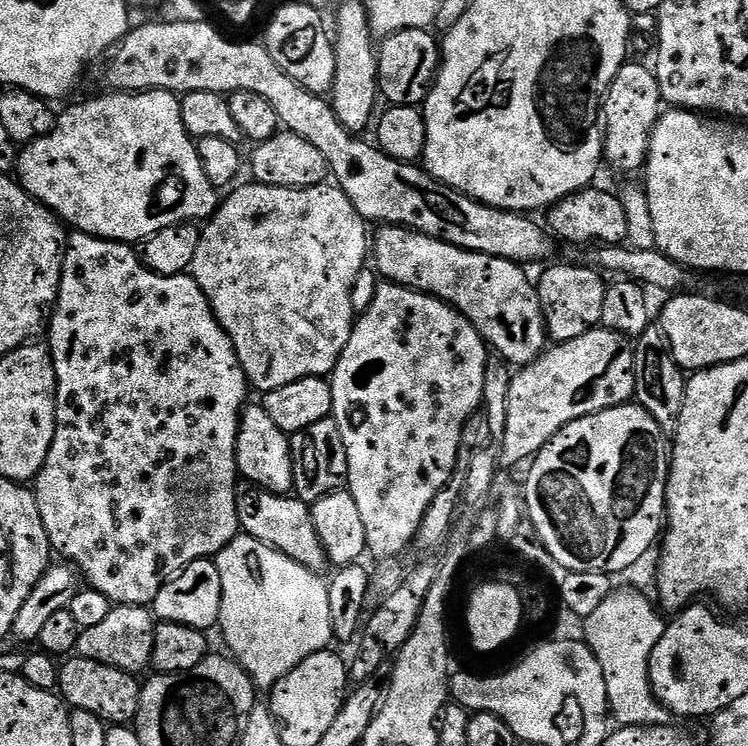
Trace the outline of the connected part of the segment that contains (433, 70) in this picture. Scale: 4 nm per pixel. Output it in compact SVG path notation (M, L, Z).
M407 28L383 37L384 45L378 48L376 75L379 95L383 99L385 96L389 105L420 106L427 100L442 59L441 45L430 33L428 28Z

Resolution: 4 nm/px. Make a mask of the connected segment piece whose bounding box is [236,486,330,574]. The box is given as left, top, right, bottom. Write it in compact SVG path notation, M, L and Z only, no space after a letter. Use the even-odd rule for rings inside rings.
M244 486L236 493L236 509L243 535L276 548L311 572L320 574L324 567L329 567L330 561L316 533L312 509L305 501L292 494L275 496L273 492L261 491L255 486Z

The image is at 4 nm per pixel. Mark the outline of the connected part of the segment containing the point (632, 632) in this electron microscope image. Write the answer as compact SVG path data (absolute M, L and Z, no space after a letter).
M624 588L621 592L620 589L613 590L606 602L602 602L602 606L598 606L598 610L594 610L594 614L583 621L583 639L598 658L598 666L602 666L602 674L606 678L611 719L625 728L643 724L668 724L670 720L668 709L652 693L648 677L650 654L663 638L666 627L665 617L653 601L652 604L642 593L632 588Z

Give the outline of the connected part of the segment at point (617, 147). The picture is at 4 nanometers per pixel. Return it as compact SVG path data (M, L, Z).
M626 62L618 70L602 105L603 159L607 163L609 160L620 172L636 172L645 167L652 131L662 115L660 87L655 71L649 65L647 68L644 64L632 63Z

